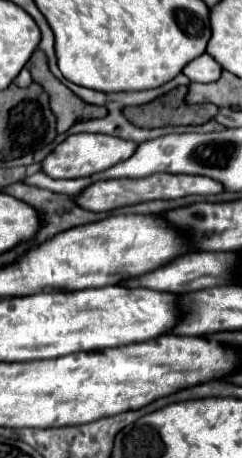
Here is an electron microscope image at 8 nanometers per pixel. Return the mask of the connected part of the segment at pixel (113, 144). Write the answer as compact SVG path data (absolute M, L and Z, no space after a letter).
M72 134L62 144L58 144L56 152L52 152L44 162L42 170L52 178L82 178L92 176L96 172L108 170L110 166L128 160L136 152L138 144L132 140L122 140L106 134Z

